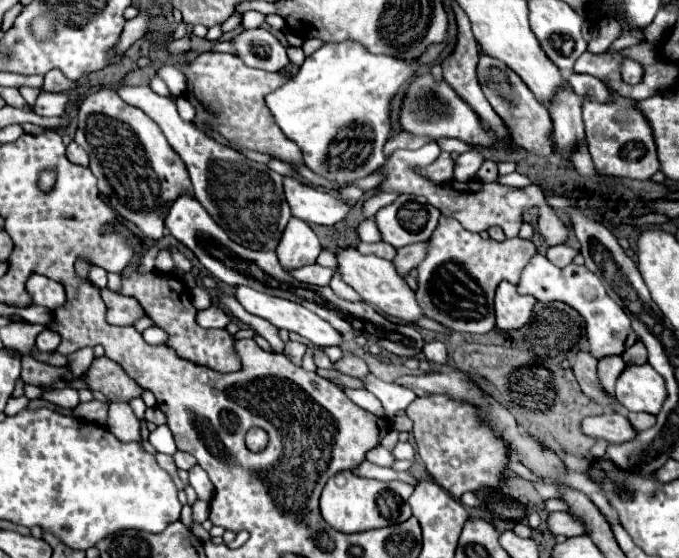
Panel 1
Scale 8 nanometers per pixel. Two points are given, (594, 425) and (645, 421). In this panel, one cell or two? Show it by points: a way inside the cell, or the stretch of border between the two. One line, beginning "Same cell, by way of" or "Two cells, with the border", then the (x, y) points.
Two cells, with the border (625, 413), (626, 418), (628, 418), (628, 422), (630, 422), (632, 428), (634, 428), (634, 430), (636, 430), (637, 433)

